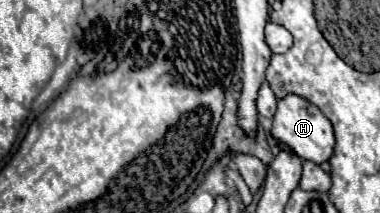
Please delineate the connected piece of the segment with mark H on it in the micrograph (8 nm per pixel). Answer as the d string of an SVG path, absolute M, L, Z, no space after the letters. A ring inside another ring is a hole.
M287 95L285 99L277 101L277 113L273 117L271 133L281 143L289 145L289 149L295 151L305 161L325 163L333 157L333 143L335 143L333 125L329 123L329 119L325 119L325 115L321 115L317 107L313 107L313 103L309 103L299 95Z

